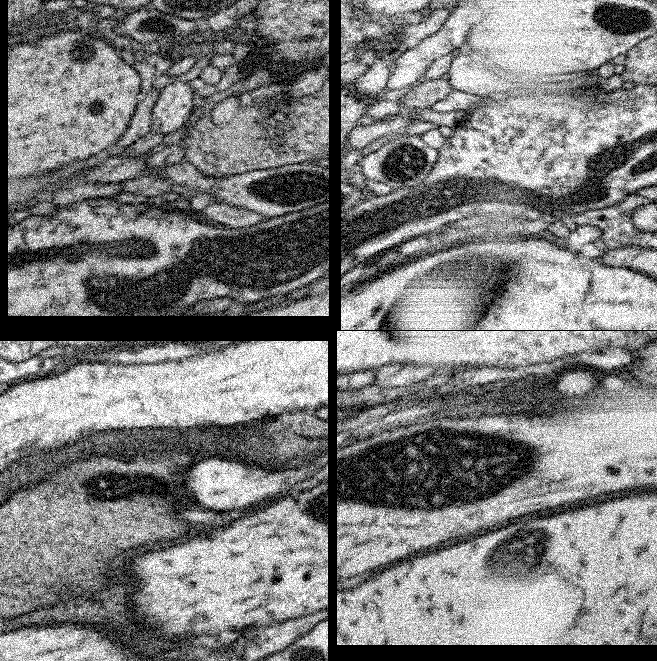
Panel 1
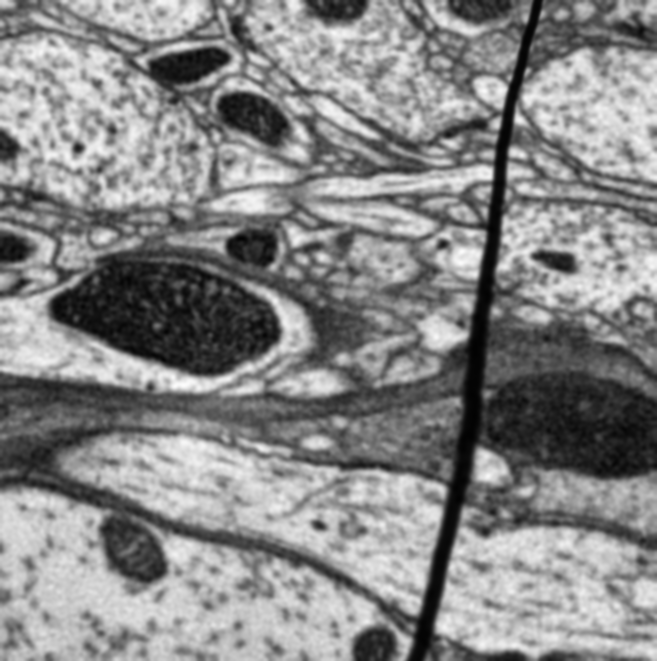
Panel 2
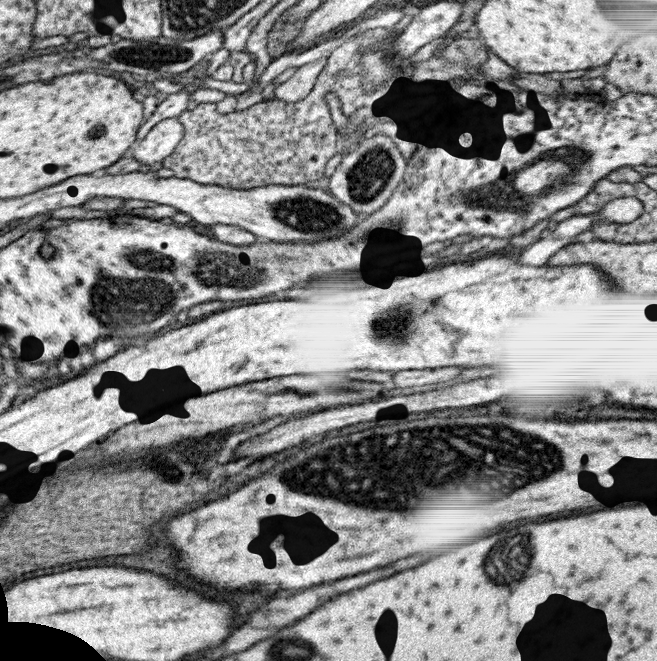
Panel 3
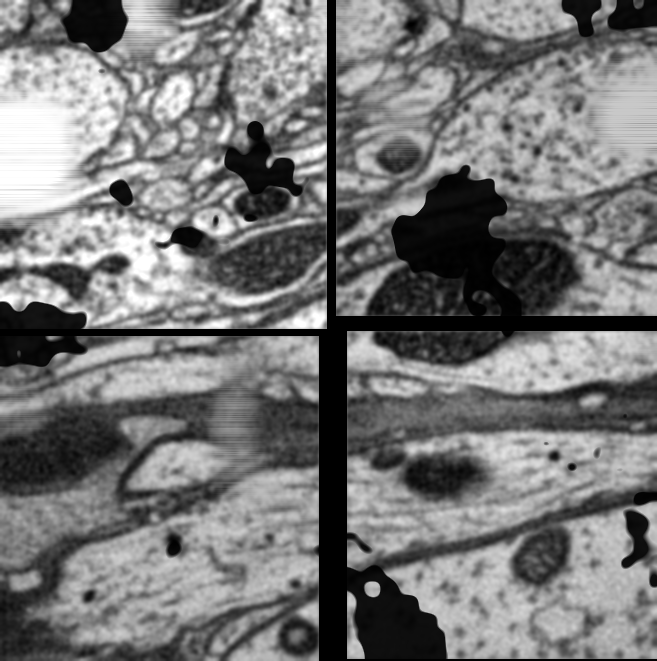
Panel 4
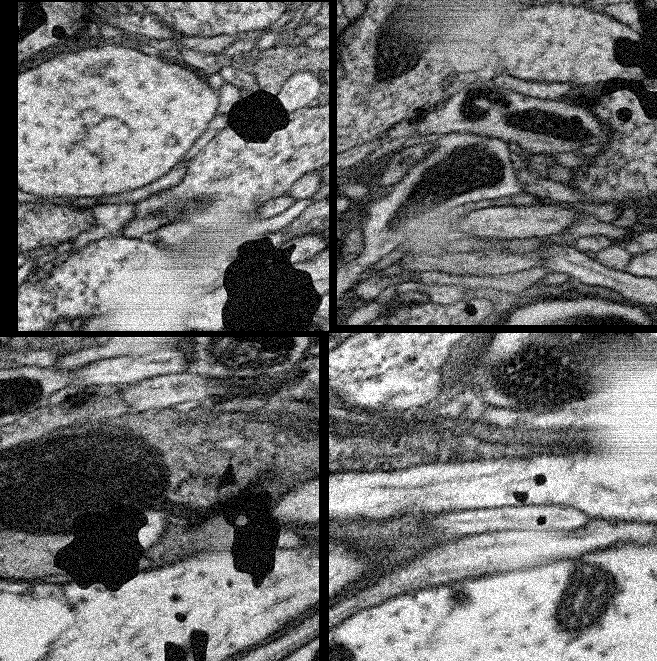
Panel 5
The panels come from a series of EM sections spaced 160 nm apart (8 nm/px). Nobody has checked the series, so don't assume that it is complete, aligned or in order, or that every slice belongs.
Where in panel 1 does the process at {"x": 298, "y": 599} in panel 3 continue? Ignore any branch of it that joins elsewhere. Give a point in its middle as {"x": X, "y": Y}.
{"x": 273, "y": 640}

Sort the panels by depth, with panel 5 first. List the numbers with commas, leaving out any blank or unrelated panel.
5, 2, 4, 1, 3

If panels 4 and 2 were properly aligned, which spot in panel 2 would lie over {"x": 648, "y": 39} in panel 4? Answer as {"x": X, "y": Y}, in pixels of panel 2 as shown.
{"x": 24, "y": 45}

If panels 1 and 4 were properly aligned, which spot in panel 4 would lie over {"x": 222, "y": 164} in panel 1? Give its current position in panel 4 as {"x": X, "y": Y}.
{"x": 210, "y": 176}

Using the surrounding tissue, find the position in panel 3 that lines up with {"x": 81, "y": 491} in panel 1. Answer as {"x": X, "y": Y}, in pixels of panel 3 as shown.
{"x": 93, "y": 477}

